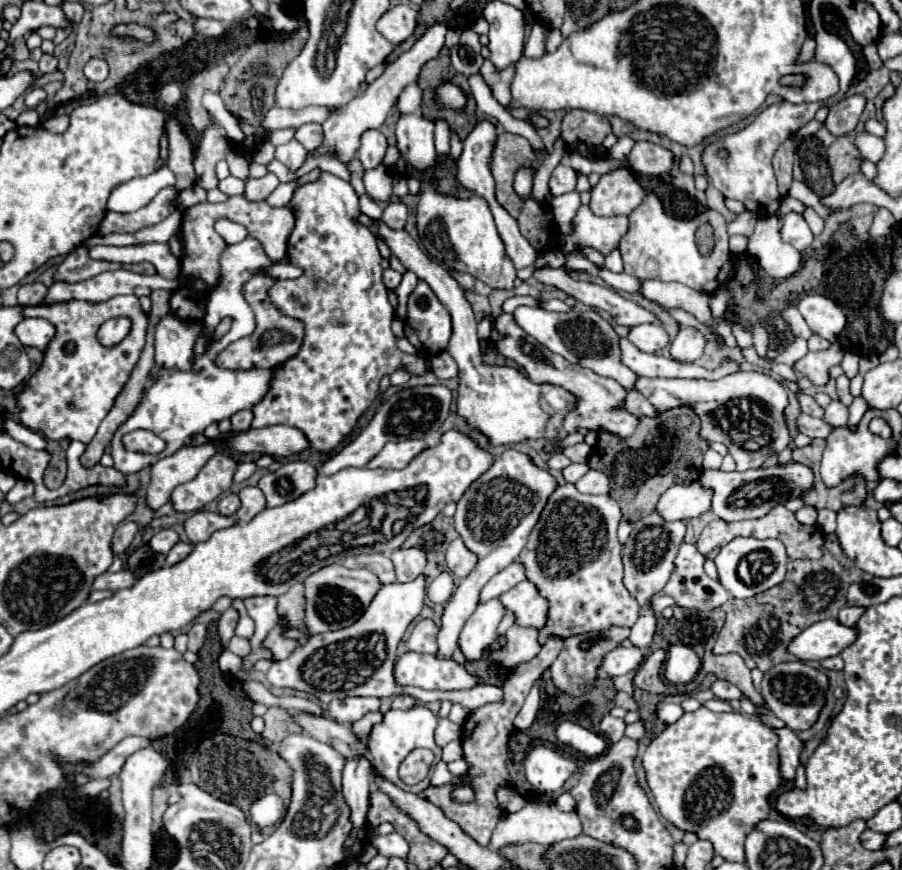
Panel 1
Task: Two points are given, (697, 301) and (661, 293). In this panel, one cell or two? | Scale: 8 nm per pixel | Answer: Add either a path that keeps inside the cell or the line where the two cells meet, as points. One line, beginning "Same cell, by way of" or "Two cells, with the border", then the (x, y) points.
Same cell, by way of (679, 294)

